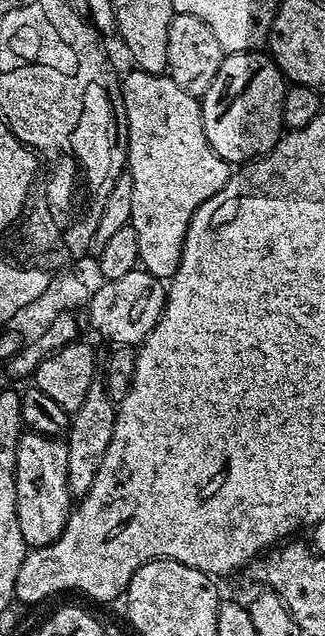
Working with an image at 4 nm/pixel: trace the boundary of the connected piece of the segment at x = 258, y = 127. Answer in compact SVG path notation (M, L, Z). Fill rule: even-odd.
M265 51L223 55L212 86L200 97L204 134L212 150L231 166L245 165L272 151L284 132L282 107L287 87L286 77Z

